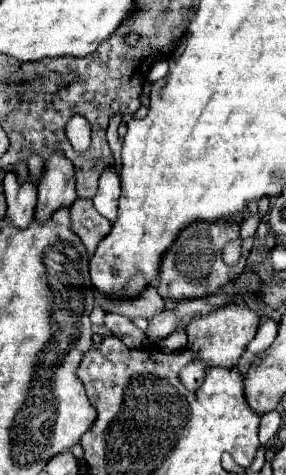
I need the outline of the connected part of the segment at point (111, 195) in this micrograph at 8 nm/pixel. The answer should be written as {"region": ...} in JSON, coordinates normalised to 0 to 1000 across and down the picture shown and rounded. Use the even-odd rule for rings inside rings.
{"region":[[[371,354],[371,362],[357,362],[350,371],[350,392],[329,413],[329,434],[392,472],[413,459],[413,417],[420,417],[420,379],[406,354]]]}

